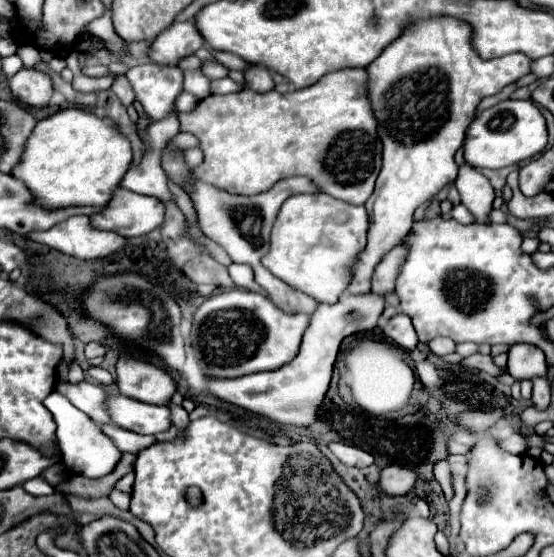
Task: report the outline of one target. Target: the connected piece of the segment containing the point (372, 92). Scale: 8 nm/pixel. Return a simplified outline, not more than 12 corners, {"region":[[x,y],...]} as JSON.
{"region":[[457,18],[367,66],[383,166],[349,294],[457,178],[477,104],[529,74]]}

